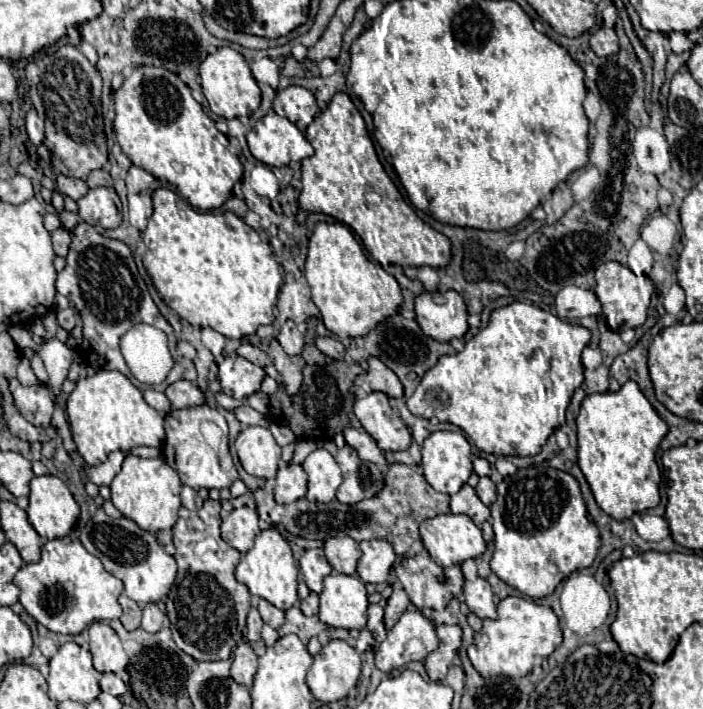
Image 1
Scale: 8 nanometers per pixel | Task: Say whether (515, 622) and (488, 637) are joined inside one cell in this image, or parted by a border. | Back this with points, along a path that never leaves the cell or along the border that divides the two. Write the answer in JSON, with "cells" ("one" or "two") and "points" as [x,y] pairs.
{"cells":"one","points":[[499,625]]}

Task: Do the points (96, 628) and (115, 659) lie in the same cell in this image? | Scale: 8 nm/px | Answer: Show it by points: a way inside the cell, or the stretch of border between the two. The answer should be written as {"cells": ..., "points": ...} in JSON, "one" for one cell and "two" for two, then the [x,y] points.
{"cells":"one","points":[[107,650]]}

